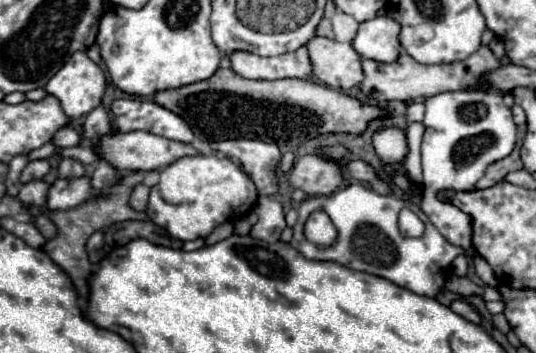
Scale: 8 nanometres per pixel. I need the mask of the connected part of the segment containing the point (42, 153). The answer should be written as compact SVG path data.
M48 141L46 145L42 145L42 147L34 149L34 151L30 151L30 153L28 153L28 157L30 157L30 159L48 159L54 151L56 151L54 143L52 143L52 141Z

